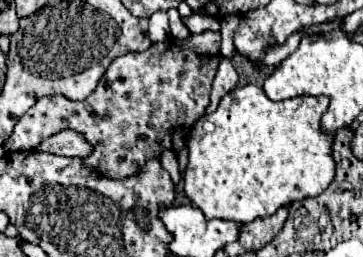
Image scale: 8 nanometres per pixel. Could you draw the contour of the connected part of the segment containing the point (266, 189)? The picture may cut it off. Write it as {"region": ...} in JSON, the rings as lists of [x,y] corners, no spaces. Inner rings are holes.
{"region":[[[246,84],[228,92],[218,110],[202,116],[188,138],[188,166],[184,172],[184,192],[204,216],[232,220],[238,224],[272,216],[280,206],[294,200],[318,196],[334,180],[336,160],[332,156],[332,138],[320,128],[320,118],[328,108],[326,96],[296,96],[272,102],[260,86]]]}

